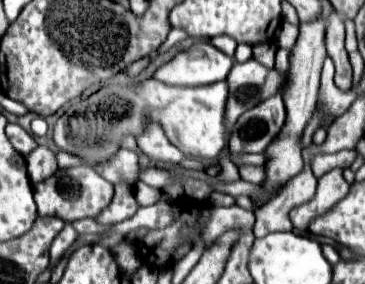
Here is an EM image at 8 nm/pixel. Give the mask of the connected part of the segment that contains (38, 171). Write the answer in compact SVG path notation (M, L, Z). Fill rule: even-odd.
M38 146L32 154L26 156L26 164L28 164L28 174L30 174L30 180L34 184L50 178L58 166L56 166L56 156L52 150L48 150L46 146Z

